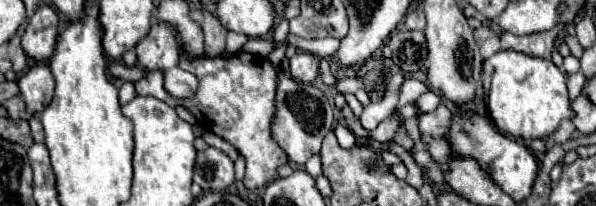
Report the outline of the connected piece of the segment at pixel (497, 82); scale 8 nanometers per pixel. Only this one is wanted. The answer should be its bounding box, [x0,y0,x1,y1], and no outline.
[485,50,575,142]

